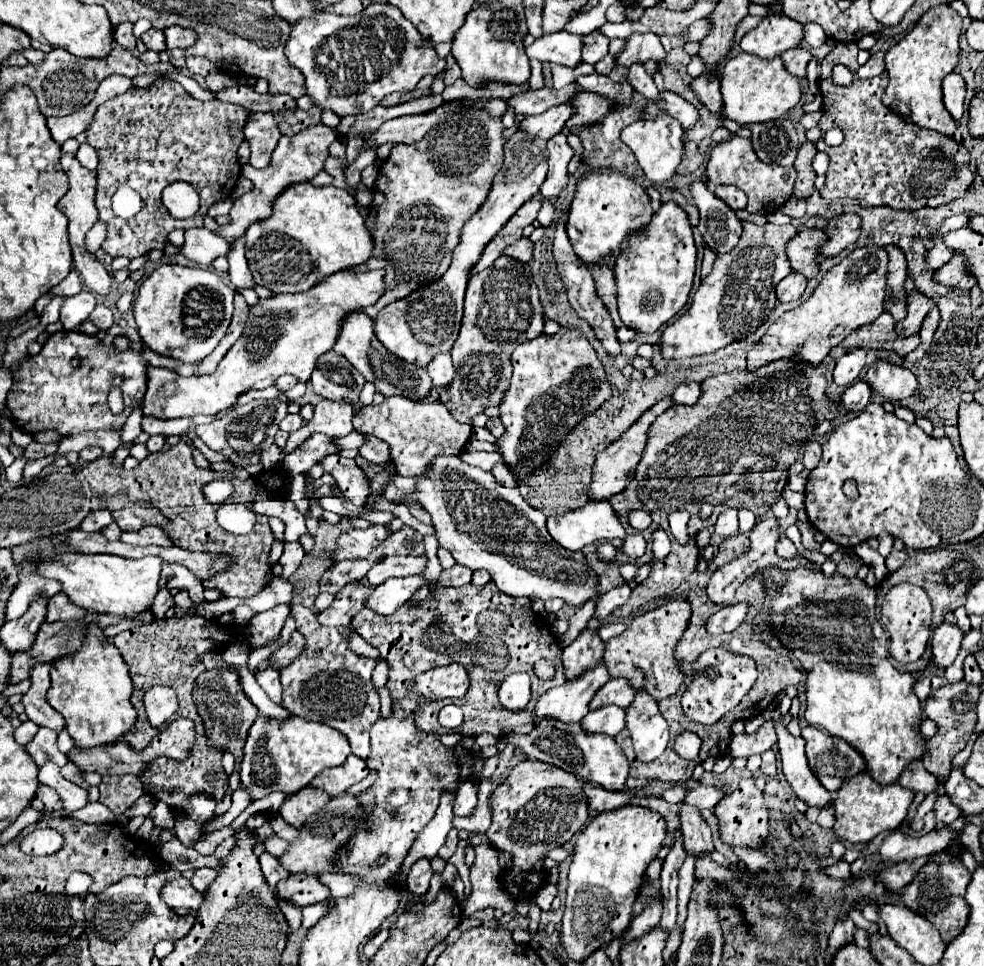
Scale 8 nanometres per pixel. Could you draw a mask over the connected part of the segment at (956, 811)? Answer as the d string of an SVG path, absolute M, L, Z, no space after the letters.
M939 794L935 802L935 814L937 814L937 822L951 824L963 816L963 810L957 804L953 804L947 794Z

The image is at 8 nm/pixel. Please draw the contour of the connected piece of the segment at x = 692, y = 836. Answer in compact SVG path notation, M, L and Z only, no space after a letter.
M685 802L679 804L679 820L681 820L681 832L685 840L685 850L693 856L699 852L711 852L713 842L711 842L711 828L707 822L701 818L701 812L697 806L689 806Z

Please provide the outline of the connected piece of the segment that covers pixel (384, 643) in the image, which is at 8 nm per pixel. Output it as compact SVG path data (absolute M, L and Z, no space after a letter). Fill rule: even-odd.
M489 582L483 588L473 586L473 584L465 584L461 588L437 588L421 604L403 606L403 608L407 608L407 612L417 612L415 614L417 620L413 620L413 622L393 622L391 616L381 616L377 612L369 610L369 608L363 608L351 620L351 626L363 640L367 640L375 648L379 648L381 656L389 664L389 684L387 684L387 688L389 688L389 694L391 694L393 702L399 702L401 698L407 696L409 688L413 688L415 678L421 674L421 670L427 670L427 668L433 668L433 666L439 666L439 664L451 664L451 662L459 662L467 668L467 674L469 674L469 680L471 680L467 696L453 700L463 710L465 720L453 732L461 732L461 734L467 734L467 736L479 736L483 732L489 732L497 738L503 738L511 732L523 734L523 732L531 730L533 706L535 706L535 700L539 700L539 694L543 694L545 690L565 682L565 668L563 668L563 662L561 662L561 656L559 656L561 646L559 646L555 634L551 632L549 624L545 622L545 618L541 618L539 614L535 614L531 610L531 600L519 600L519 598L503 594L503 592L497 590L495 582ZM433 616L441 616L441 622L435 624L435 626L431 622ZM541 658L551 660L555 664L555 676L551 680L539 680L535 676L533 664ZM513 672L527 672L533 680L533 704L529 704L529 708L525 708L521 714L513 714L513 712L505 710L501 706L499 694L497 694L501 682Z

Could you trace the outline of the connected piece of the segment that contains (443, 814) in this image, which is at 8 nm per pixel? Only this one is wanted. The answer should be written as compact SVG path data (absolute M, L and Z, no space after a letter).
M443 792L441 804L437 808L437 816L429 822L427 828L423 828L421 836L415 840L415 844L409 850L409 856L401 864L401 874L407 874L411 866L427 856L435 856L437 850L445 844L447 832L453 828L453 804L455 804L457 792Z

